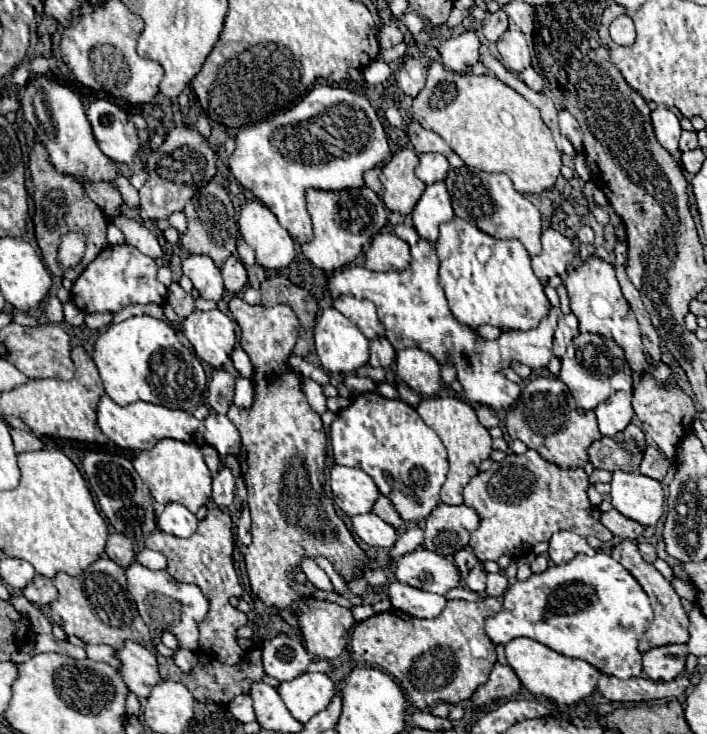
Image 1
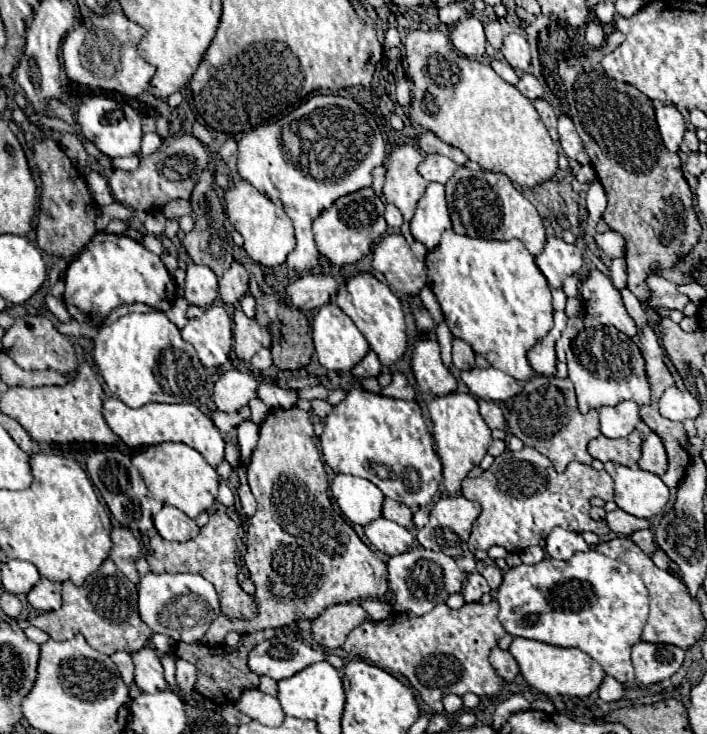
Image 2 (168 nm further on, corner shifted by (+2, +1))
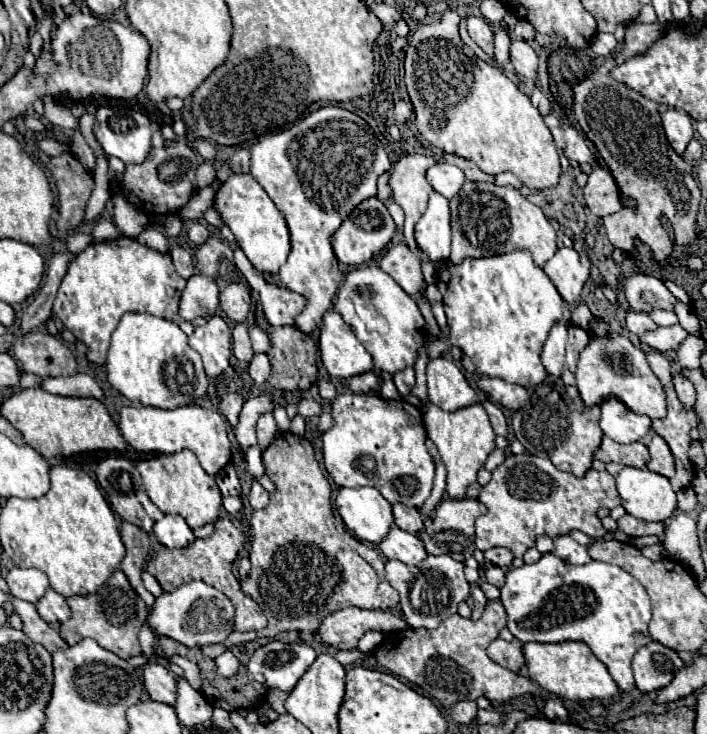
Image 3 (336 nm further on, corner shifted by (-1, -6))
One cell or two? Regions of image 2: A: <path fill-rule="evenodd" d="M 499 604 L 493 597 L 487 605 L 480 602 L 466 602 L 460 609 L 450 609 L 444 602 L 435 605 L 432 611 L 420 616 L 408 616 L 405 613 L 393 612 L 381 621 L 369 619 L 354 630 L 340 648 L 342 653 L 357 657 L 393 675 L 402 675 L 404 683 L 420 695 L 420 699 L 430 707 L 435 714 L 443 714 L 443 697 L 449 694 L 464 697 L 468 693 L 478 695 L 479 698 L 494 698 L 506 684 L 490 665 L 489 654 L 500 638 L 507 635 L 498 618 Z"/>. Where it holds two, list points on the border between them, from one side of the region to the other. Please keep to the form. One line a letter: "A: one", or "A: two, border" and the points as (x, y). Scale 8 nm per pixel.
A: one

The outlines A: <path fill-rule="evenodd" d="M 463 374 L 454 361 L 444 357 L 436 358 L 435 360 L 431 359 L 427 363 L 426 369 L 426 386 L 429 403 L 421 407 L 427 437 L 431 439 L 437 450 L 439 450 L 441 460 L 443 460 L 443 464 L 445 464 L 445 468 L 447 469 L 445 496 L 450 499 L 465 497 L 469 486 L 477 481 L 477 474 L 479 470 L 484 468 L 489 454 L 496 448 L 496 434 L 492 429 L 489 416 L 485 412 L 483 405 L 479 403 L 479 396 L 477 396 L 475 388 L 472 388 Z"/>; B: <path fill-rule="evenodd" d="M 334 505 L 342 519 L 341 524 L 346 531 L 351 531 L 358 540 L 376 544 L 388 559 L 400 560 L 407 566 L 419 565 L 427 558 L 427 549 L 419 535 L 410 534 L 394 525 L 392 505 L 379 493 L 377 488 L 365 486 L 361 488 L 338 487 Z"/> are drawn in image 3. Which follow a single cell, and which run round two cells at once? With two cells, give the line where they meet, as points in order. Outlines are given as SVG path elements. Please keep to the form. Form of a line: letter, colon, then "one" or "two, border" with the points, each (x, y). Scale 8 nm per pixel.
A: two, border (429, 402), (448, 411), (478, 403)
B: two, border (394, 525), (388, 530), (378, 545)

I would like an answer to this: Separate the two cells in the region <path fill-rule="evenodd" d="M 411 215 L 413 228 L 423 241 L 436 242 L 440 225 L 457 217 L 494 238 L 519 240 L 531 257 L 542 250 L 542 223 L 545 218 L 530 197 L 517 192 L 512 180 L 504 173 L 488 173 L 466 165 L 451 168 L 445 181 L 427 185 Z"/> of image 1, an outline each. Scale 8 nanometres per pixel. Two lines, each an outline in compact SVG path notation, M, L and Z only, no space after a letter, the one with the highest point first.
M463 165L458 169L451 168L445 183L455 217L470 222L472 226L494 238L519 240L531 257L542 250L542 223L545 218L530 197L517 192L507 174L488 173Z
M445 181L427 185L411 215L420 239L436 242L440 225L455 218Z

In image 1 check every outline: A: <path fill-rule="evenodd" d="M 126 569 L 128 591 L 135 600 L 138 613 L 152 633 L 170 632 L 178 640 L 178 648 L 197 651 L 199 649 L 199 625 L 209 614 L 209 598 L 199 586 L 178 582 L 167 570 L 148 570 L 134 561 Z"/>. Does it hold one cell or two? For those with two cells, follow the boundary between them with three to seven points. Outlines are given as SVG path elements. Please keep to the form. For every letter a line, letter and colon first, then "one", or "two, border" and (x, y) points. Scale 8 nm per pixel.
A: one

